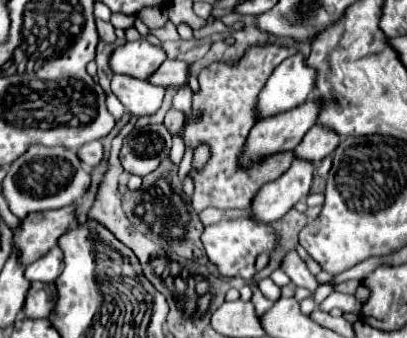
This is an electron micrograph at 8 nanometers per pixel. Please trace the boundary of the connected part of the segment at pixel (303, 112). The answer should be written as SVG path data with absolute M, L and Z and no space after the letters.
M309 100L301 106L295 106L293 110L261 118L251 128L251 134L245 144L245 154L241 160L249 164L275 152L293 150L303 140L307 130L317 122L319 112L319 102Z

